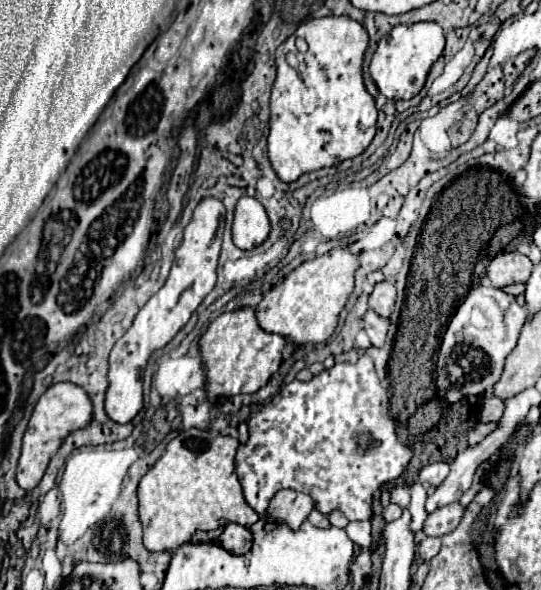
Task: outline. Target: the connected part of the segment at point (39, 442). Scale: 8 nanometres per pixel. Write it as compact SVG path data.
M53 383L37 401L33 415L29 419L27 431L23 435L23 451L19 457L19 465L17 465L17 483L21 489L35 489L45 473L45 469L51 461L51 457L57 453L59 445L63 443L63 439L73 433L75 429L83 429L91 423L93 417L93 405L91 405L91 397L85 393L83 387L75 385L75 383Z

